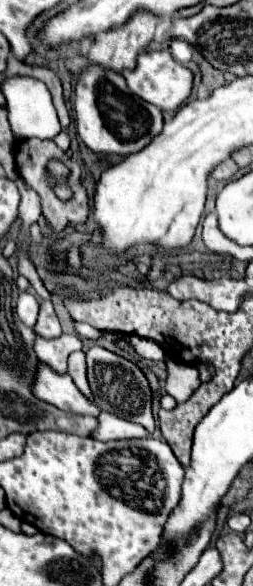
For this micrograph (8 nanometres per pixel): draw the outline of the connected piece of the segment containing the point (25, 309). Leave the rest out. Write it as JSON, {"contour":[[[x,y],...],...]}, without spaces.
{"contour":[[[21,292],[19,294],[19,302],[17,302],[17,312],[19,318],[27,324],[27,326],[35,326],[37,322],[37,312],[39,312],[39,302],[35,300],[35,296],[31,296],[29,292]]]}

